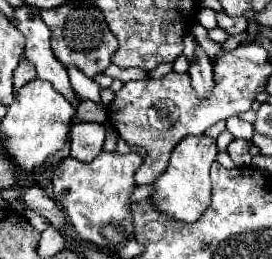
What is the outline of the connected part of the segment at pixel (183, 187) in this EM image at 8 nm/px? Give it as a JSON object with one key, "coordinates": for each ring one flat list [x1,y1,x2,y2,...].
{"coordinates":[[207,135,185,137,181,143,177,143,177,147,171,153,169,167,153,183,153,193,149,197,153,207,159,213,163,213,163,215,167,215,167,217,171,217,175,221,183,221,183,223,197,221,211,203,209,167,215,161,217,153,219,151,217,151,215,139,211,139]]}

